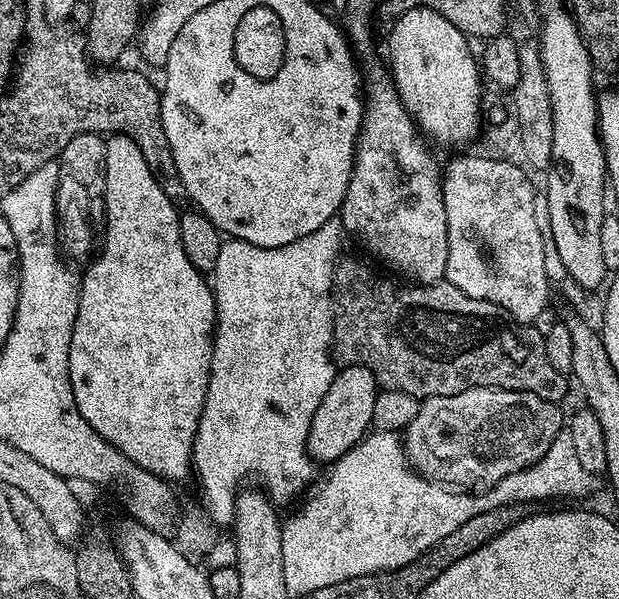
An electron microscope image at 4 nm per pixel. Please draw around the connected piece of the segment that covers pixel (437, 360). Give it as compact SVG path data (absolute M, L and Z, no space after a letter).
M343 260L338 263L333 271L331 299L335 307L333 350L340 363L367 368L375 376L378 387L407 392L418 400L455 396L471 388L494 386L500 390L531 392L545 402L564 403L569 390L565 379L568 377L547 360L545 336L532 324L510 324L495 304L475 300L444 280L429 285L406 285L380 278L361 262Z

